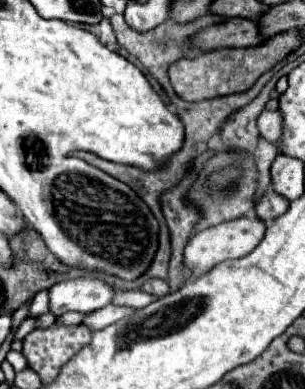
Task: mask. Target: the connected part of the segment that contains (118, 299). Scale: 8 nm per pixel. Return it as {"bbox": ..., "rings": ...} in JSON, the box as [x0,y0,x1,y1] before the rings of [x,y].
{"bbox":[111,290,155,308],"rings":[[[133,290],[133,292],[117,292],[111,304],[127,306],[127,308],[145,308],[153,300],[155,300],[155,296],[151,298],[151,294],[145,294],[143,290]]]}

